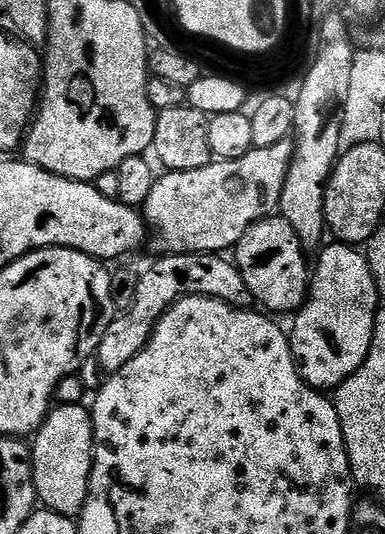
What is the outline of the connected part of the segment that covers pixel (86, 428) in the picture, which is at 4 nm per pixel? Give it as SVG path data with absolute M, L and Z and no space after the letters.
M78 403L56 406L33 436L31 468L35 474L38 502L46 510L56 511L59 515L78 516L87 500L91 459L94 456L95 438L90 410Z

